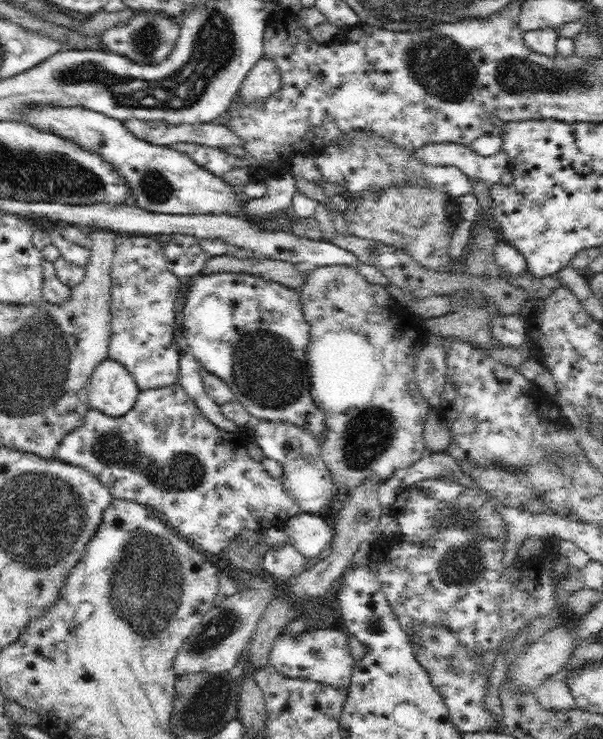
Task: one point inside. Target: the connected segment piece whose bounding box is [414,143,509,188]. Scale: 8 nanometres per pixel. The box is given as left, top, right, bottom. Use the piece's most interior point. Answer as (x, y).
(488, 169)

